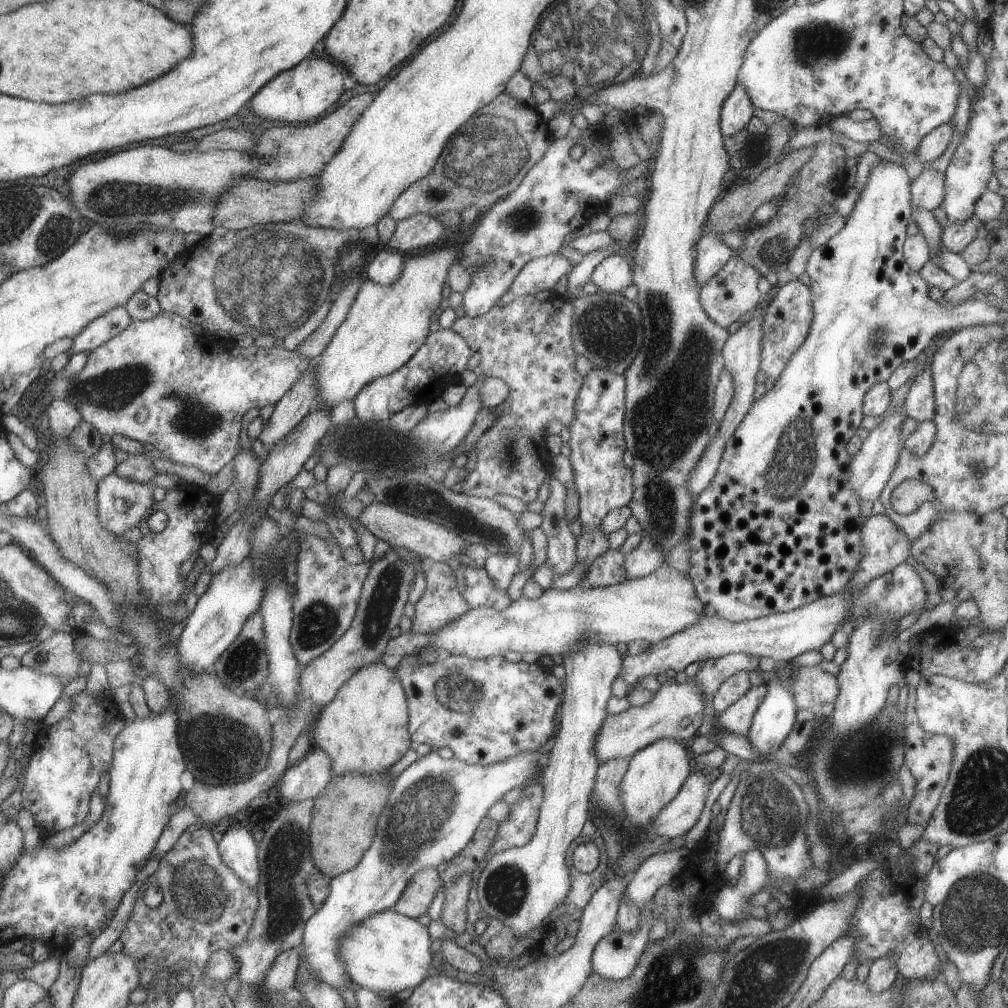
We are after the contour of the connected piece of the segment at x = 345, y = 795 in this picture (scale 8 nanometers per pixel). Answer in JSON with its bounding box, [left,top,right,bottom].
[308,772,392,879]

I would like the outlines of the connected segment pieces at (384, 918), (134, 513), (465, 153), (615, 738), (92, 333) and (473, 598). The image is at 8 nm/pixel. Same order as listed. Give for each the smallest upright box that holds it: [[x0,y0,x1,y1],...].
[[339,909,434,996],[96,471,155,535],[388,93,552,224],[594,676,705,764],[67,306,131,355],[452,566,512,611]]

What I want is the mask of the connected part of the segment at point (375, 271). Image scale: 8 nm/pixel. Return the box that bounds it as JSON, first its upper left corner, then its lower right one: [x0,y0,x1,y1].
[365,250,404,287]

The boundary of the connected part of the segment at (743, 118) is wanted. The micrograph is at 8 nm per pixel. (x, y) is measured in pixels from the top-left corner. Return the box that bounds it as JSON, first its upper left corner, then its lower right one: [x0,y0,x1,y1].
[718,82,753,138]

